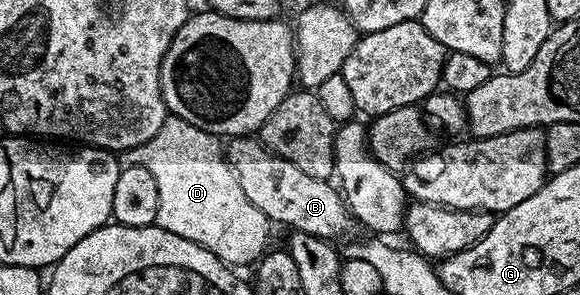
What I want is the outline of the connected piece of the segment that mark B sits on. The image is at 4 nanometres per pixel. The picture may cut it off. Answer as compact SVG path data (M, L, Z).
M253 136L228 139L227 157L243 192L247 192L247 200L251 200L251 204L255 204L255 208L259 208L259 212L263 212L270 223L277 225L278 222L281 226L289 226L290 231L307 232L311 236L319 236L326 240L341 238L348 232L349 226L345 223L345 218L350 217L349 208L345 204L340 189L332 181L307 176L307 172L295 168L291 160L283 160L279 155L272 154L260 140Z

